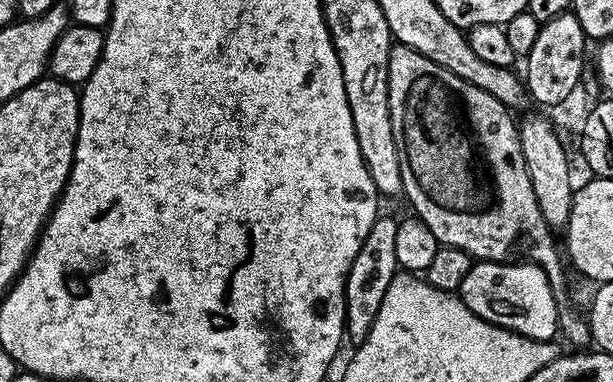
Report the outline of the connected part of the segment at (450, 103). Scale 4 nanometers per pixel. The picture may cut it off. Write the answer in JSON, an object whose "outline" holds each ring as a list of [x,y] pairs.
{"outline":[[[395,45],[389,57],[389,113],[401,161],[403,195],[415,206],[417,218],[433,229],[433,237],[437,237],[440,245],[465,249],[472,260],[489,263],[526,261],[538,265],[552,290],[560,336],[563,335],[572,346],[570,348],[586,350],[593,341],[591,324],[575,308],[560,248],[559,251],[555,248],[552,228],[547,226],[545,217],[541,217],[541,209],[537,209],[519,129],[516,120],[511,120],[512,112],[508,107],[497,101],[497,97],[485,93],[485,89],[469,85],[469,81],[461,81],[461,77],[449,73],[449,69],[429,61],[429,57]]]}

